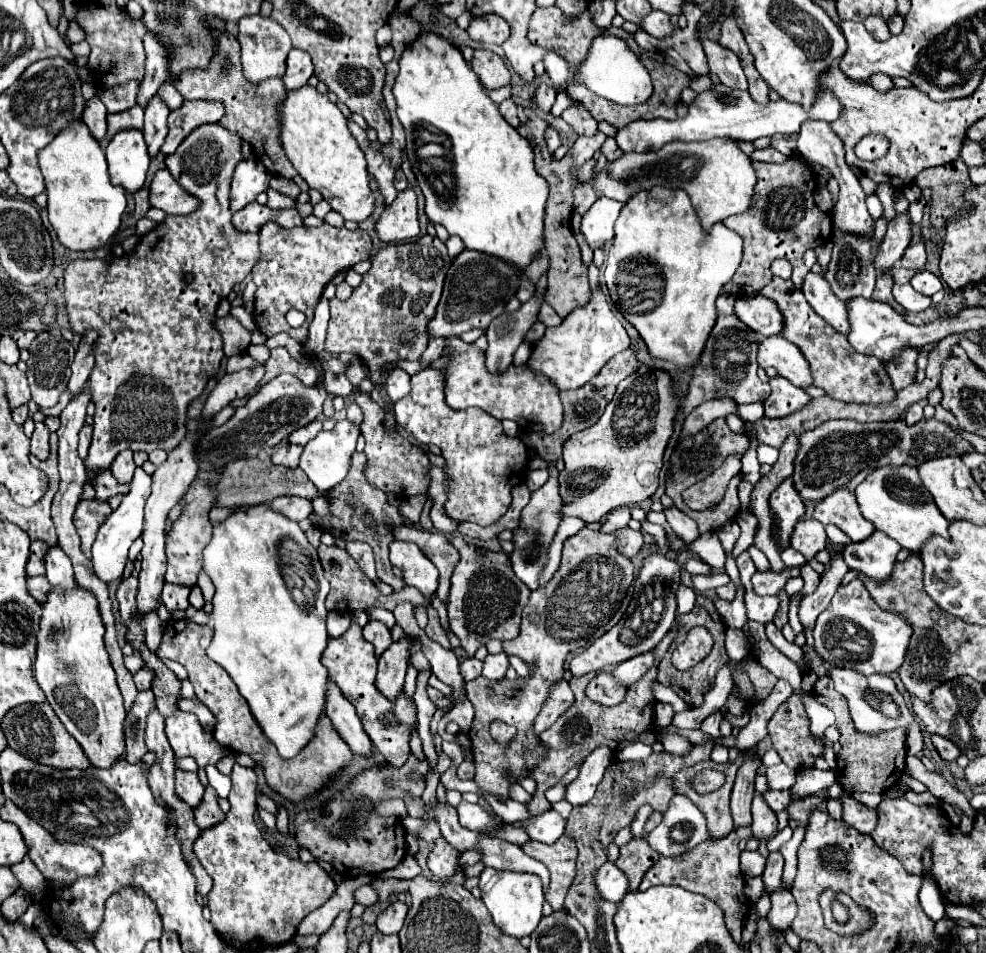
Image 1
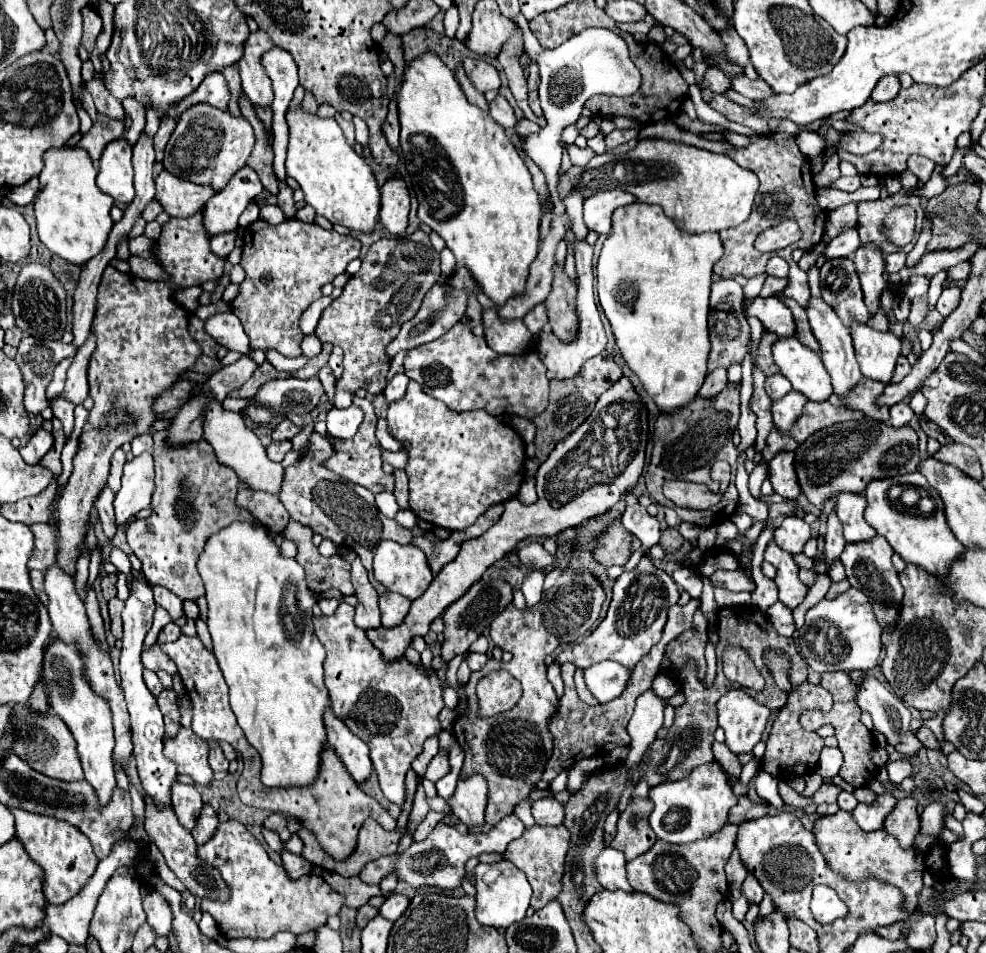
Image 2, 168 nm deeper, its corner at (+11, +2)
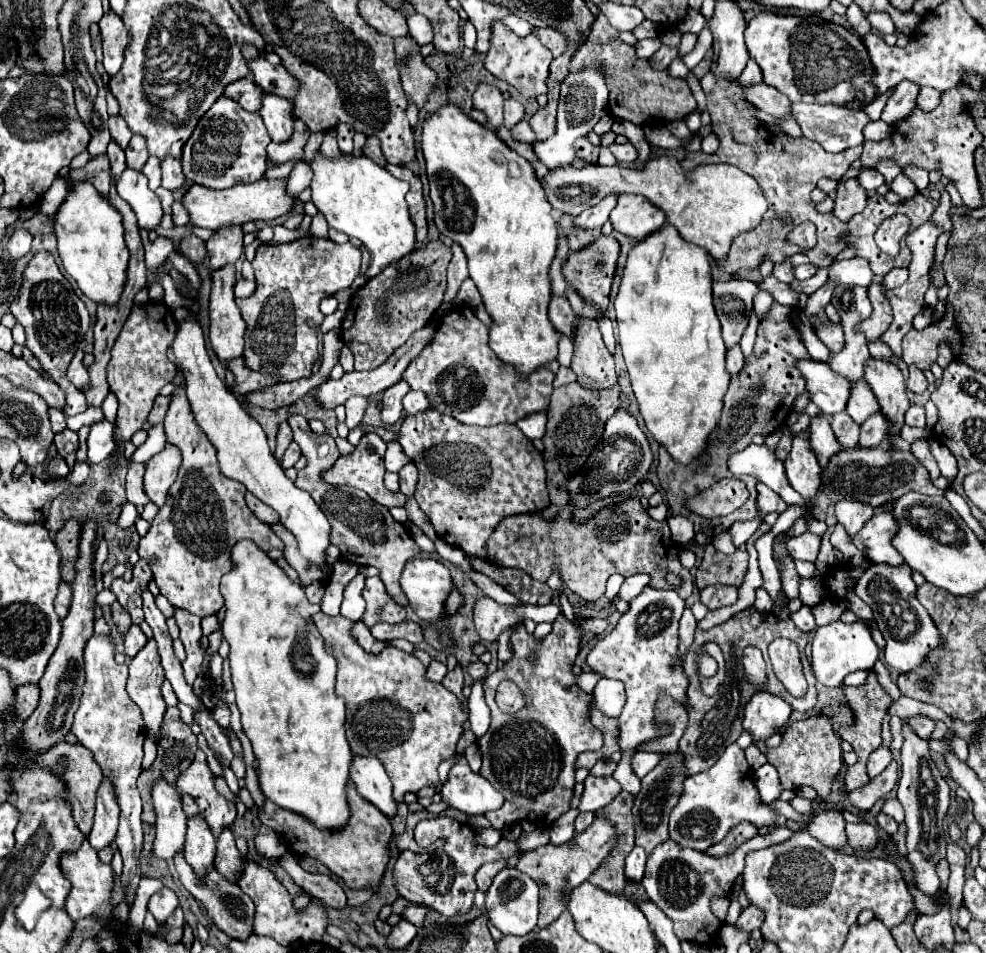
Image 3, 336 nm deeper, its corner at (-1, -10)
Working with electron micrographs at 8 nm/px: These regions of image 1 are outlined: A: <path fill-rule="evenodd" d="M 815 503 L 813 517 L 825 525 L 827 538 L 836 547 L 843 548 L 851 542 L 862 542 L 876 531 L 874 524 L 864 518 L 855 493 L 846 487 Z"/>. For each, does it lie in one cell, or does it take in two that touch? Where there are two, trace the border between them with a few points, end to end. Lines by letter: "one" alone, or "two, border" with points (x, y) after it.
A: two, border (825, 525), (828, 523), (836, 525), (851, 541)

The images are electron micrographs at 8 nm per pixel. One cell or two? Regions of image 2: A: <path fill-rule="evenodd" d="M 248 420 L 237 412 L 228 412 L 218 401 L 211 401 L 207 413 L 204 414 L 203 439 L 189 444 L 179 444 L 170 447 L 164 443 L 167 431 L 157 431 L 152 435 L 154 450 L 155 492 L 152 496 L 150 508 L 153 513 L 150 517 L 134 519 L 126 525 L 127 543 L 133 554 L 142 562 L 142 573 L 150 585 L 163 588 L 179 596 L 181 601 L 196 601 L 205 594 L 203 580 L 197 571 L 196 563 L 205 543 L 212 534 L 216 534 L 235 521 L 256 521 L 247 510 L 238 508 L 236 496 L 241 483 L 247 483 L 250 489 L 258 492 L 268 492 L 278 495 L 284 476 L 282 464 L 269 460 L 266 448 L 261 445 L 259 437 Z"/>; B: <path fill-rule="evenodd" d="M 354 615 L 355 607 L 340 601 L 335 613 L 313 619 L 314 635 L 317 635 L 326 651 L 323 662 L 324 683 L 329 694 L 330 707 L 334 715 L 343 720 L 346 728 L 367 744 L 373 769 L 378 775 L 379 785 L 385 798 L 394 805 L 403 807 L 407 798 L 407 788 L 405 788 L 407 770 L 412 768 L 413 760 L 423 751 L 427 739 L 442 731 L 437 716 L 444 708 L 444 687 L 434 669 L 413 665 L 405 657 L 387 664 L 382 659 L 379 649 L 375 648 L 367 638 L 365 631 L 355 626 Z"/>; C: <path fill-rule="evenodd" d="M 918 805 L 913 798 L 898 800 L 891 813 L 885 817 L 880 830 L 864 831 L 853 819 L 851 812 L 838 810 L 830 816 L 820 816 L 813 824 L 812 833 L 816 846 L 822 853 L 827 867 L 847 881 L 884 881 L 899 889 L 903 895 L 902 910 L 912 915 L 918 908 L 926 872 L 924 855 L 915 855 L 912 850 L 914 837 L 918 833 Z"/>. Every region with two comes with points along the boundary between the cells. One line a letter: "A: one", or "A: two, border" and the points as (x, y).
A: two, border (203, 439), (214, 451), (216, 459), (228, 466), (241, 482)
B: one
C: two, border (882, 829), (889, 833), (903, 848), (911, 849)

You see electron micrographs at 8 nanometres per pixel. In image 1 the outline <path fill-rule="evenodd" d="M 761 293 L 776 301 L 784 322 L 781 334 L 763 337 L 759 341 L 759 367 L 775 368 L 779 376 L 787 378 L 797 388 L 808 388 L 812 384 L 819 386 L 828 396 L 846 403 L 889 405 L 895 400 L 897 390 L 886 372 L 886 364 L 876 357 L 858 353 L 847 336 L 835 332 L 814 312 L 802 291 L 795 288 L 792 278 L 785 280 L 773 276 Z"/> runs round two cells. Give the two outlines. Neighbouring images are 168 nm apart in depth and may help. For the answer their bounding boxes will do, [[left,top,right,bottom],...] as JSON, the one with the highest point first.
[[761,276,896,405],[757,334,813,388]]

